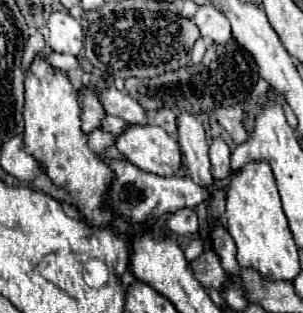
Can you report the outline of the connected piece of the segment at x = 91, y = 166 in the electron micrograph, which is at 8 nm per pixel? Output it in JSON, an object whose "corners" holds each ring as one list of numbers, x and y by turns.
{"corners":[[38,54,26,74,26,110,24,110,24,148,32,154,56,186,62,186,80,206,84,220,92,226,106,226,118,216,102,208,102,196,112,182,110,168,88,148,86,134,80,130,80,102,68,76,56,72,42,54]]}

